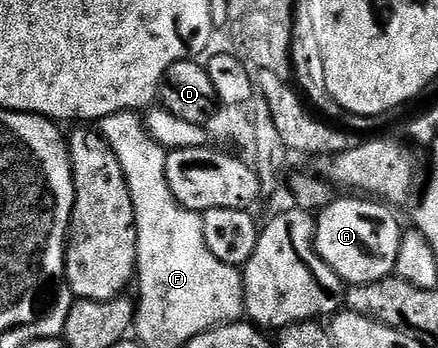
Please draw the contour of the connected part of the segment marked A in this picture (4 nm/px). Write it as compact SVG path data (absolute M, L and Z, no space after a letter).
M368 197L333 198L316 220L316 252L345 284L357 287L389 278L396 270L402 226L391 206Z

